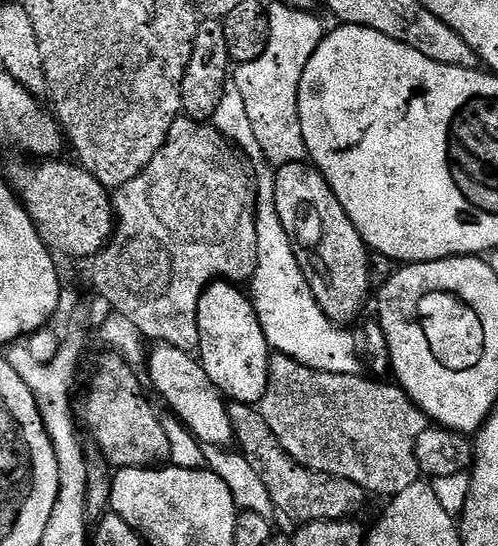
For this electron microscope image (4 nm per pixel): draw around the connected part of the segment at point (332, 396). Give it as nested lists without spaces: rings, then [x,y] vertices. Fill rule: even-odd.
[[[281,354],[271,355],[270,369],[268,370],[268,386],[264,390],[260,414],[264,418],[264,422],[268,422],[268,430],[272,430],[272,434],[278,439],[279,446],[298,464],[303,464],[304,467],[311,468],[314,472],[332,474],[336,478],[348,478],[348,482],[356,482],[356,486],[360,486],[368,494],[374,495],[375,492],[378,496],[393,498],[400,495],[404,490],[408,490],[408,486],[419,483],[420,473],[414,450],[416,438],[420,438],[420,434],[424,434],[428,421],[421,410],[410,401],[410,395],[404,389],[398,387],[397,383],[389,382],[390,384],[382,384],[386,382],[379,382],[374,378],[365,380],[364,377],[365,375],[362,374],[356,376],[328,374],[324,370],[312,370],[308,366],[304,366],[300,362],[296,362],[292,358]]]

